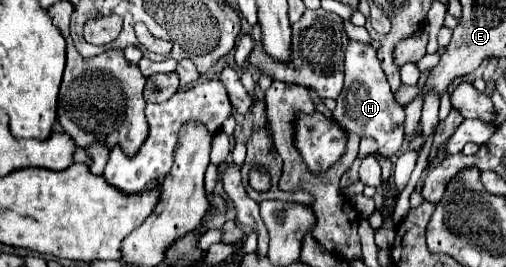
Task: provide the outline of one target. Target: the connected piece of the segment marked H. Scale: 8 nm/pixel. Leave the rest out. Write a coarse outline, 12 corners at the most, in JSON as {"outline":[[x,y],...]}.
{"outline":[[348,41],[334,121],[378,153],[404,143],[404,109],[368,43]]}

